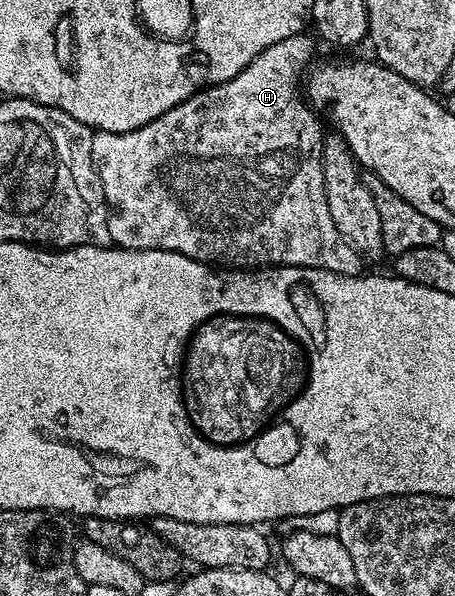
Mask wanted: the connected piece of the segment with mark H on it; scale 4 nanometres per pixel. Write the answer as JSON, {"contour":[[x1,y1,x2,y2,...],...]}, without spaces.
{"contour":[[302,31,291,35,291,39,271,43,271,47,267,47,267,51,255,55,252,63,243,71,239,71,239,75,235,75,235,79,218,85,210,85,208,89,200,89,198,93,191,95,171,111,159,115,159,119,155,119,135,131,126,133,94,132,91,155,99,179,103,183,105,202,109,204,107,228,111,230,111,239,116,248,162,249,172,253,182,253,196,261,203,261,206,265,231,269,263,269,274,265,290,265,291,267,335,271,344,277,356,277,362,272,361,254,355,252,347,244,343,235,339,235,339,227,335,227,335,219,331,219,331,211,327,207,323,163,321,162,322,118,314,112,308,100,303,96,303,78,310,66,314,64,314,38,312,36,309,38,307,34,308,32]]}

